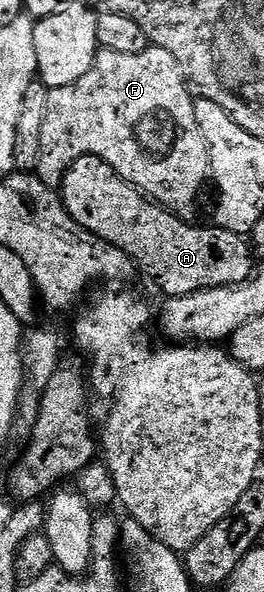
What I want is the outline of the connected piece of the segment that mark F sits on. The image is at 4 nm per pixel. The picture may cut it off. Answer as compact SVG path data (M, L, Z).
M148 46L140 54L116 54L114 50L101 50L98 57L92 62L92 70L80 78L80 82L72 82L72 86L60 86L50 89L48 94L48 111L44 114L44 127L40 130L40 158L36 175L47 188L57 189L66 176L66 171L80 158L85 156L95 156L97 160L102 160L108 166L112 166L114 173L126 183L138 189L143 196L149 198L153 203L160 204L175 216L183 218L189 217L190 211L194 208L194 203L198 200L198 195L202 192L202 187L208 184L210 176L210 159L208 150L204 142L204 134L196 122L196 110L194 109L195 97L186 83L186 76L182 72L182 64L176 62L168 50Z

